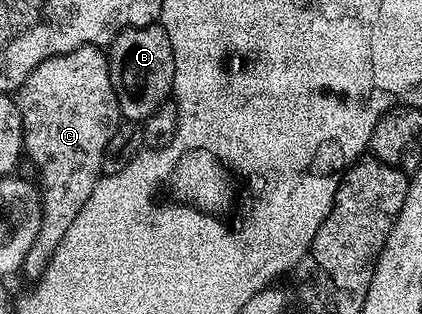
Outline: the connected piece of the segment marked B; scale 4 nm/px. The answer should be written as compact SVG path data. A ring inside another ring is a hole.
M159 23L122 30L112 40L106 55L110 82L116 91L120 115L125 121L143 122L147 116L154 114L154 110L158 110L158 106L162 106L171 97L174 82L174 50L170 38L164 33Z

